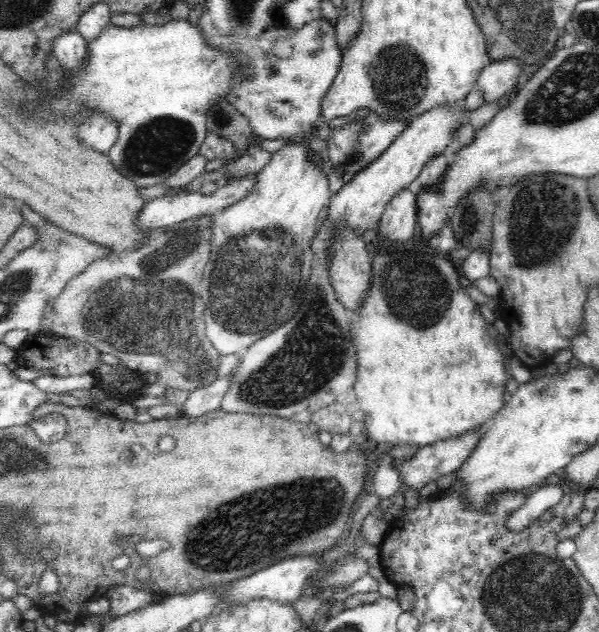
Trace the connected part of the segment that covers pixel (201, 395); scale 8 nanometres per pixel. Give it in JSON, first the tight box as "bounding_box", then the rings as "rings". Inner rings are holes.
{"bounding_box":[179,371,233,418],"rings":[[[233,371],[220,380],[214,380],[211,384],[208,383],[206,387],[200,387],[190,392],[186,402],[179,406],[180,415],[186,418],[198,418],[211,411],[216,411],[222,403],[224,392],[228,391],[229,381],[233,376]]]}

